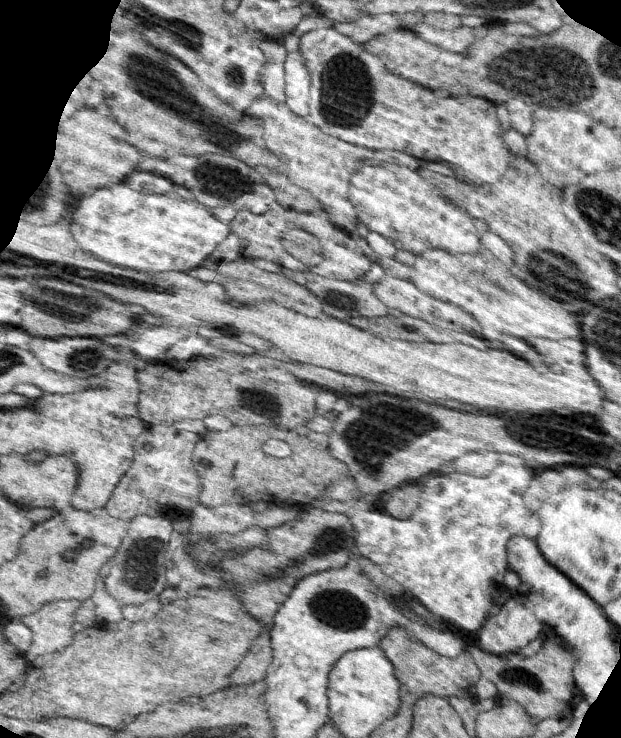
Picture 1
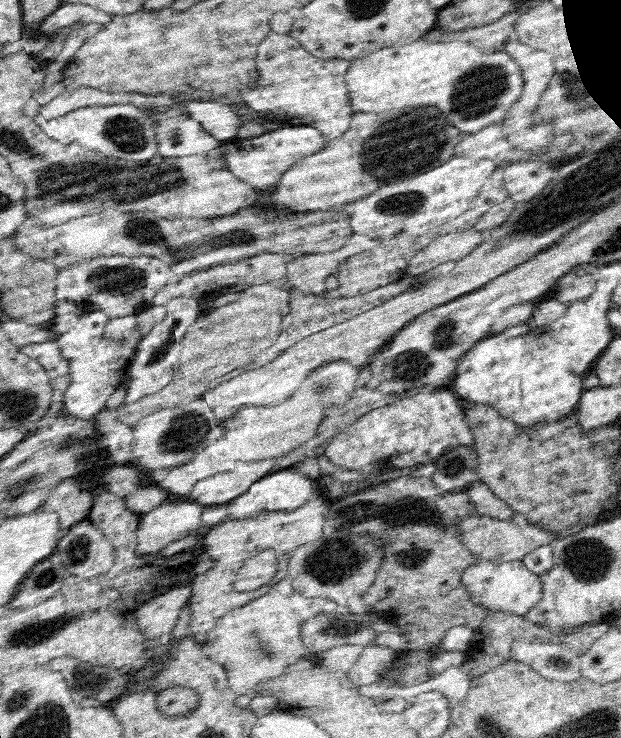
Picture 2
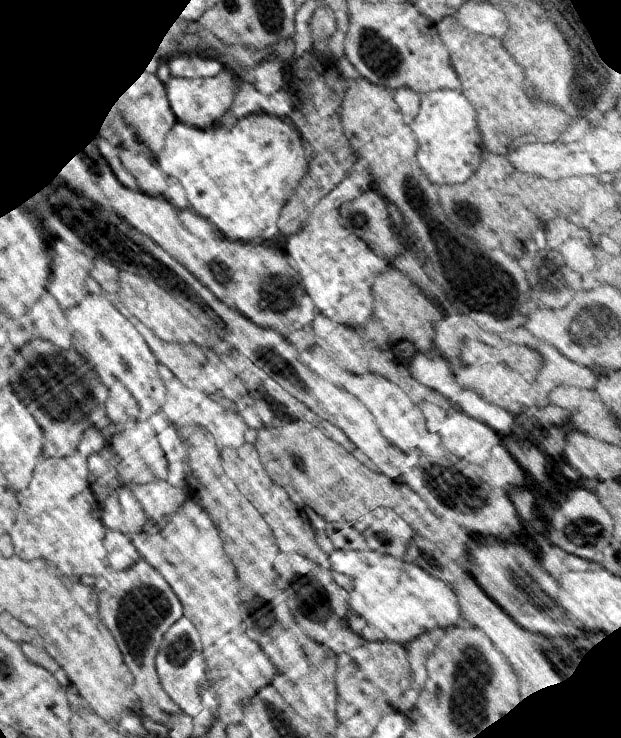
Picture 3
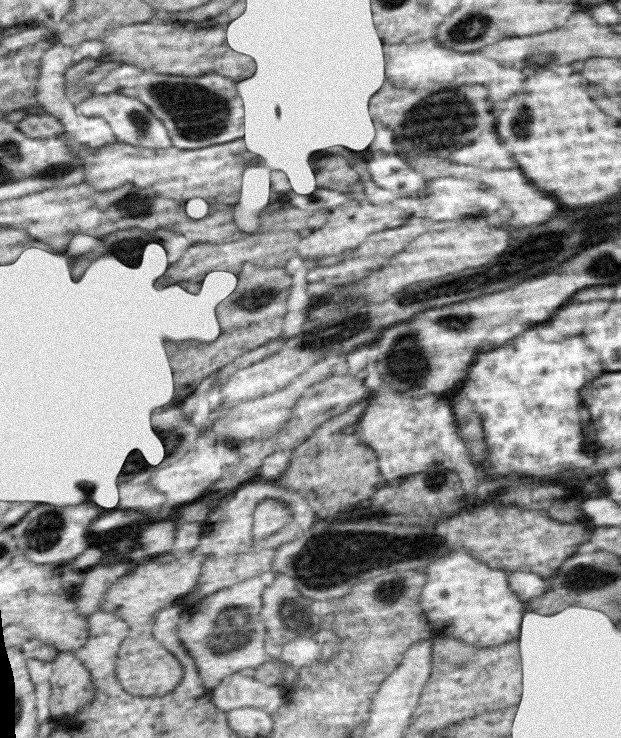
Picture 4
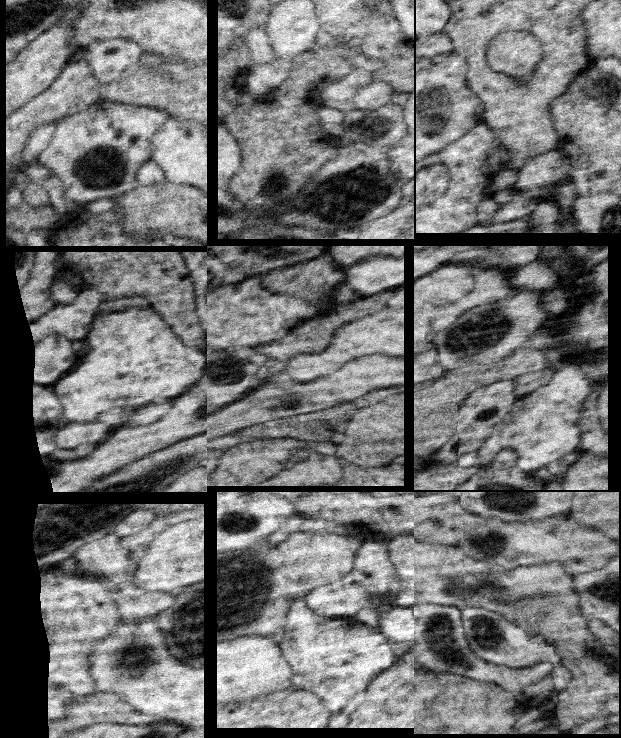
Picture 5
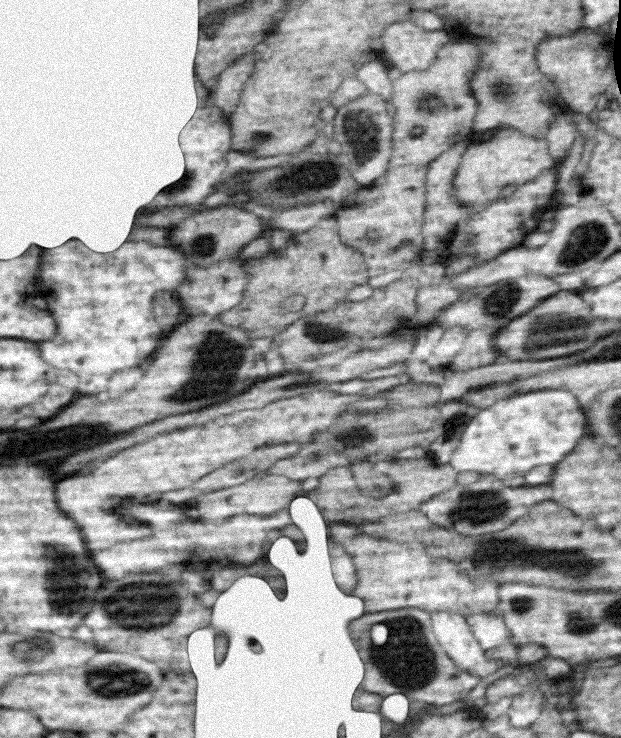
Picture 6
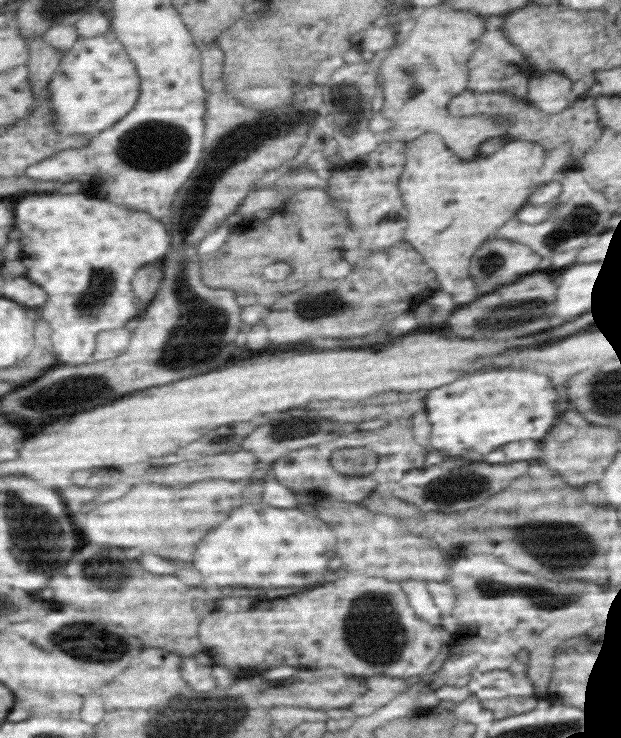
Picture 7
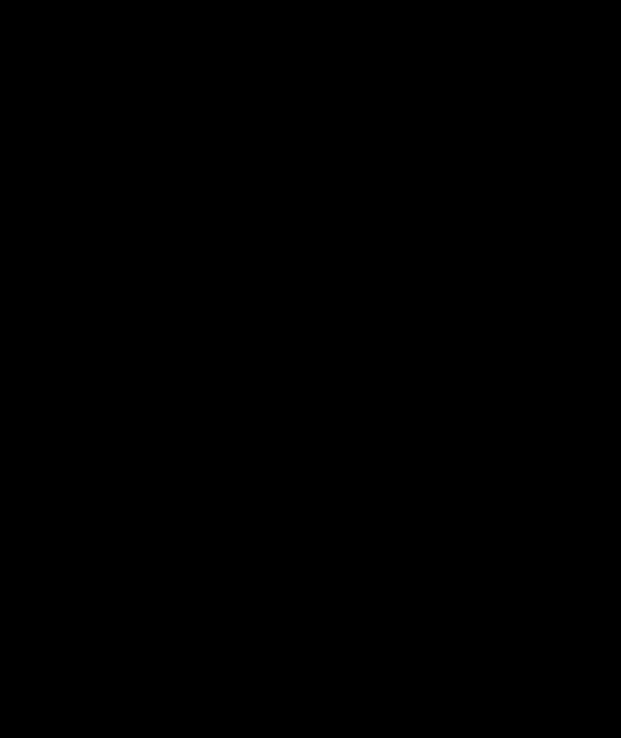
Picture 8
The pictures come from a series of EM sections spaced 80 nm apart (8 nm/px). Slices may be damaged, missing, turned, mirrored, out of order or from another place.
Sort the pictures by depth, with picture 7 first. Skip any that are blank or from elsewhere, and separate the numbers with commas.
7, 1, 6, 4, 3, 5, 2

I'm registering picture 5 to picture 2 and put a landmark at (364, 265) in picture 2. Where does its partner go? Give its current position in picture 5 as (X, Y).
(259, 464)

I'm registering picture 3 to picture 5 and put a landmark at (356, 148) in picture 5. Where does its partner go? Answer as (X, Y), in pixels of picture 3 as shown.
(527, 268)

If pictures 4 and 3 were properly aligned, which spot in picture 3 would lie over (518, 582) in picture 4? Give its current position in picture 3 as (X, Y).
(407, 107)

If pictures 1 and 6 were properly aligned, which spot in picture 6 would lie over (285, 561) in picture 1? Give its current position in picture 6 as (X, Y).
(240, 203)

